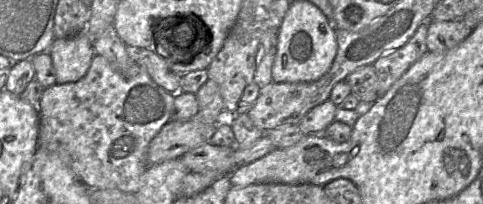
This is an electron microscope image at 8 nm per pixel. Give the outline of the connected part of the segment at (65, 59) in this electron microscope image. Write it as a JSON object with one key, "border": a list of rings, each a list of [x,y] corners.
{"border":[[[81,32],[71,37],[54,39],[49,54],[58,84],[77,82],[88,72],[95,50],[92,39]]]}

